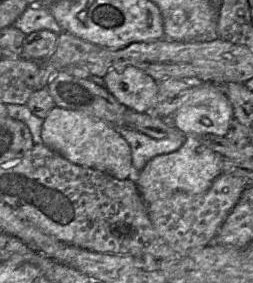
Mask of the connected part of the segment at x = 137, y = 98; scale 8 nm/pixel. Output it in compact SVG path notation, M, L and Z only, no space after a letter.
M139 68L111 70L104 77L107 90L119 103L138 113L151 113L156 106L156 81Z

